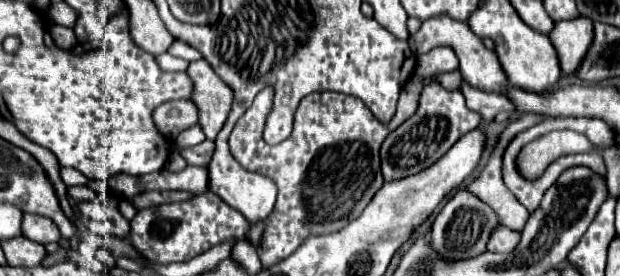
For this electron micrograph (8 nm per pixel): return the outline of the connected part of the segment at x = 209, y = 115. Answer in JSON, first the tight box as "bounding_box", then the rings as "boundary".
{"bounding_box":[187,61,233,140],"boundary":[[[193,61],[187,69],[193,79],[193,101],[199,107],[199,125],[207,139],[215,140],[227,119],[227,109],[233,105],[233,89],[213,71],[209,61]]]}

